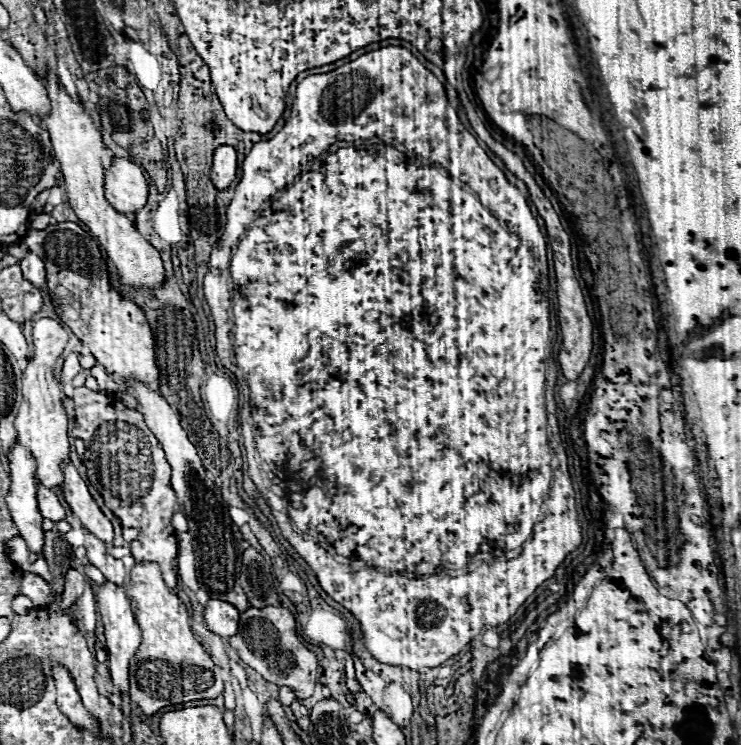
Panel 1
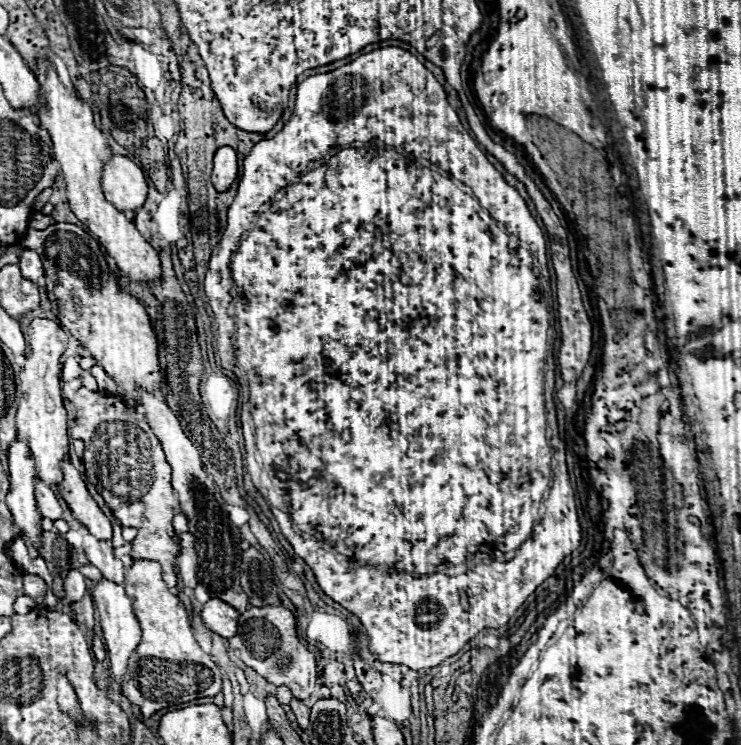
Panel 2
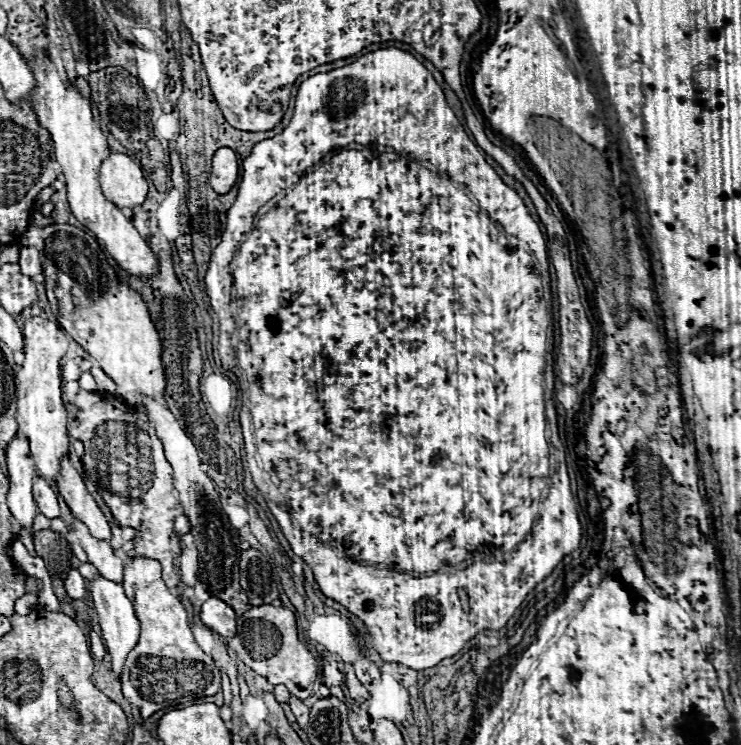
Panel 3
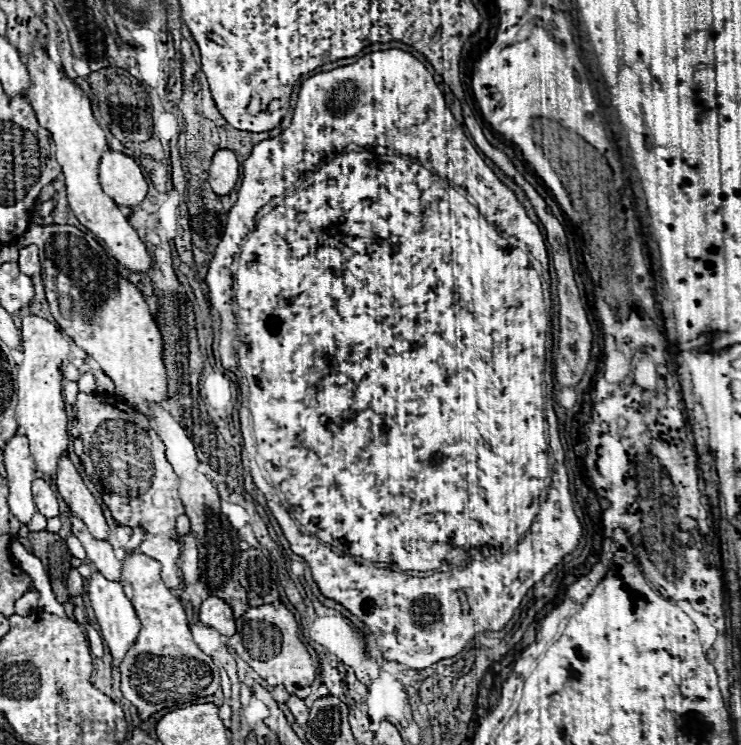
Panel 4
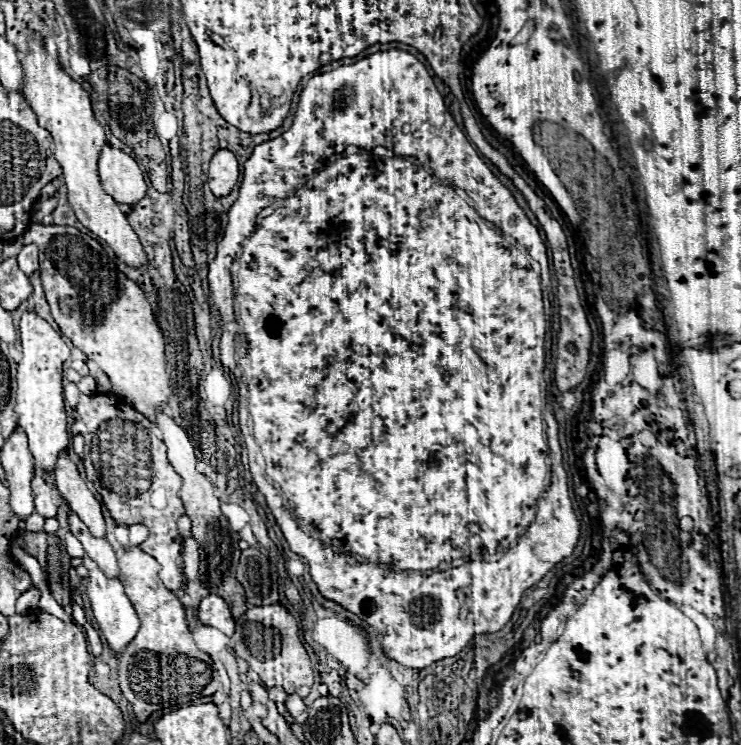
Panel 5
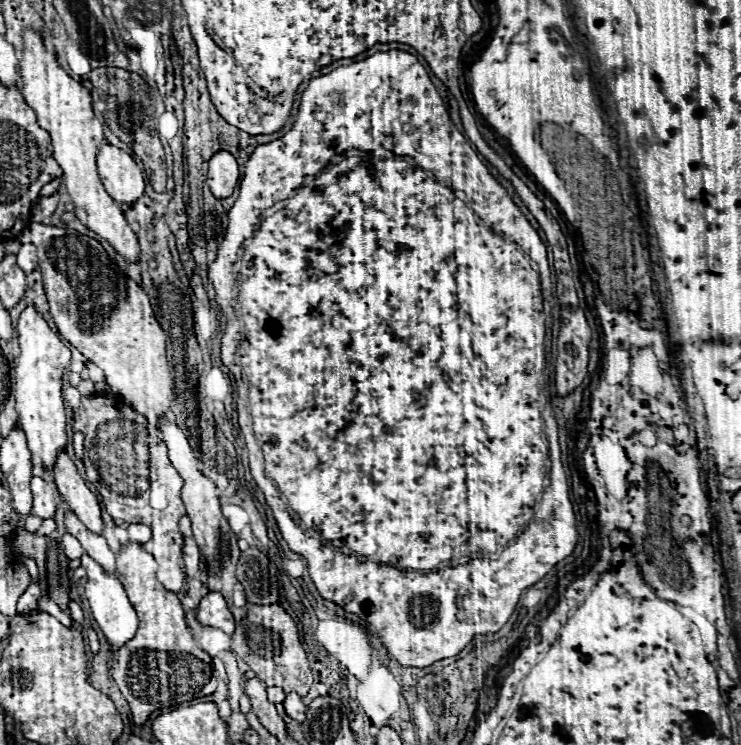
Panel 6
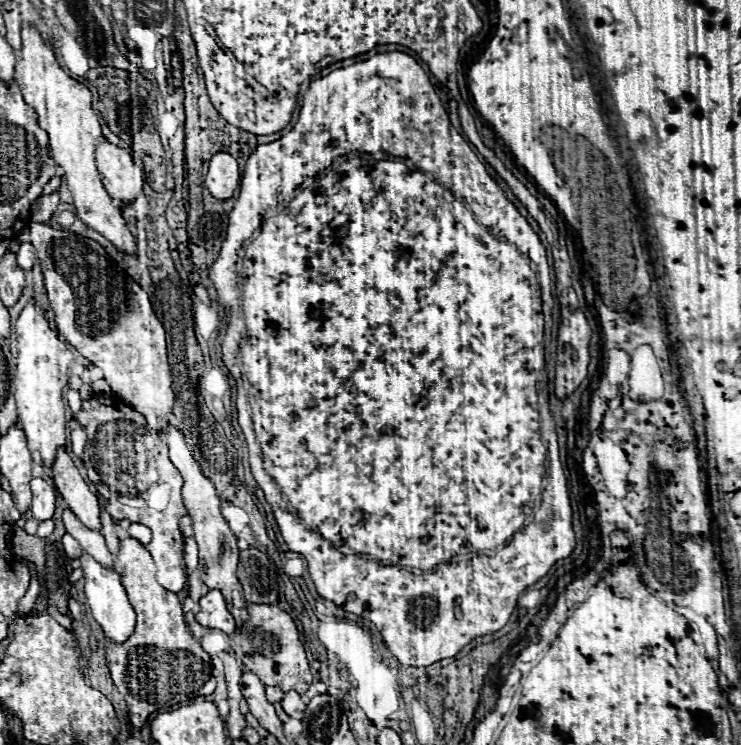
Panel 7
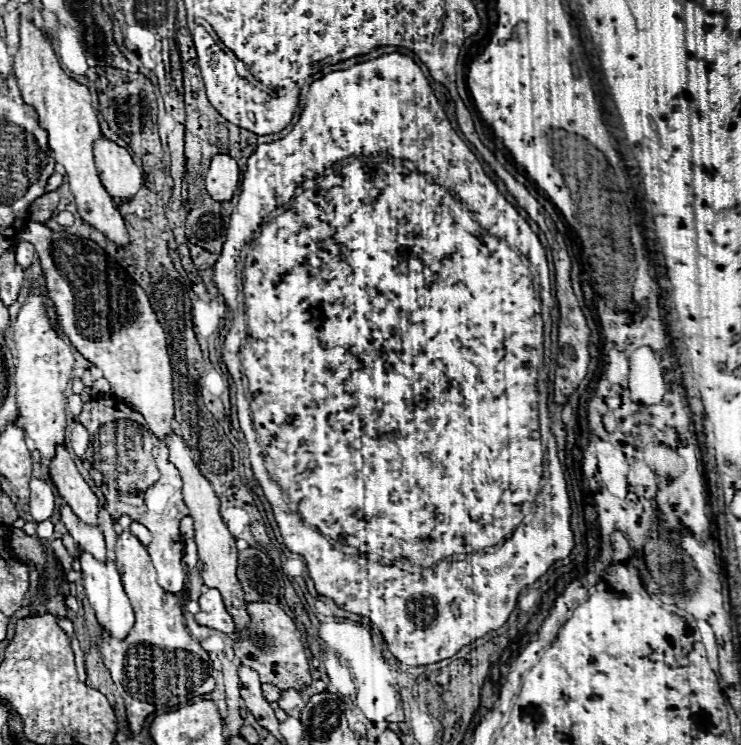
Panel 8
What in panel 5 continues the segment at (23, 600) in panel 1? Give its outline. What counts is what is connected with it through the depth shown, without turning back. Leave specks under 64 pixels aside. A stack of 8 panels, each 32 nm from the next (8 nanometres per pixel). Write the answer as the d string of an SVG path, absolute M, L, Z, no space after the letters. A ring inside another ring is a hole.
M30 586L16 602L16 612L18 614L28 614L32 610L36 610L36 604L38 604L38 598L40 598L40 590L36 586Z

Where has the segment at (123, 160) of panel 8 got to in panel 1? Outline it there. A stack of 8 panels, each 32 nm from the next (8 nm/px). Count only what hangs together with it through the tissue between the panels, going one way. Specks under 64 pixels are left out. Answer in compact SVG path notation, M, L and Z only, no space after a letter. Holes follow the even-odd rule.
M114 158L106 170L104 192L118 212L136 212L146 204L148 182L140 166L126 158Z

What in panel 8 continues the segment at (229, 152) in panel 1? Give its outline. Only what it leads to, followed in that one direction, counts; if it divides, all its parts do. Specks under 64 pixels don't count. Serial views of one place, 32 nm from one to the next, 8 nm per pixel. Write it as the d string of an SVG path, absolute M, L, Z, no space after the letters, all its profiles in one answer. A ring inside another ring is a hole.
M218 154L212 158L210 170L206 174L206 190L212 196L212 200L228 202L238 188L238 180L240 170L234 158L226 154Z

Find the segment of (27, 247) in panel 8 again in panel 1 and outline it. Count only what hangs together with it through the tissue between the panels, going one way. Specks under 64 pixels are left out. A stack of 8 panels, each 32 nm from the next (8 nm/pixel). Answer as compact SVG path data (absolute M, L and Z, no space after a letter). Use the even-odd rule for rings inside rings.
M28 252L22 260L20 260L20 268L22 268L22 274L26 276L26 280L30 280L34 286L38 286L38 288L42 288L44 284L46 284L46 272L44 272L44 262L36 256L36 254L32 254L32 252Z

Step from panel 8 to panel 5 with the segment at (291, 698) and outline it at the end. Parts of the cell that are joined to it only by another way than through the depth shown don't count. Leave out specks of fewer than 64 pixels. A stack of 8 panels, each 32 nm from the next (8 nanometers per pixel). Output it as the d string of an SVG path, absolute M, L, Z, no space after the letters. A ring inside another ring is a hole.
M288 694L288 698L286 698L286 708L288 708L290 716L292 716L298 724L304 724L304 720L308 718L306 706L304 706L304 702L302 702L302 698L300 698L298 694Z

